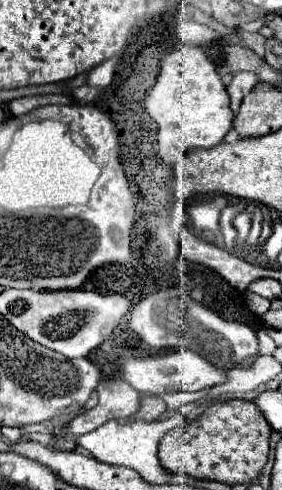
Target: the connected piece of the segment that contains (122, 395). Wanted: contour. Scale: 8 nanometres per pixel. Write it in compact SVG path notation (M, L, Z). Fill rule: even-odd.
M103 380L97 386L99 404L91 410L77 414L69 424L67 436L57 436L57 450L73 450L77 446L75 436L91 432L109 420L129 418L139 410L139 400L129 402L129 394L137 394L129 384L121 380Z

